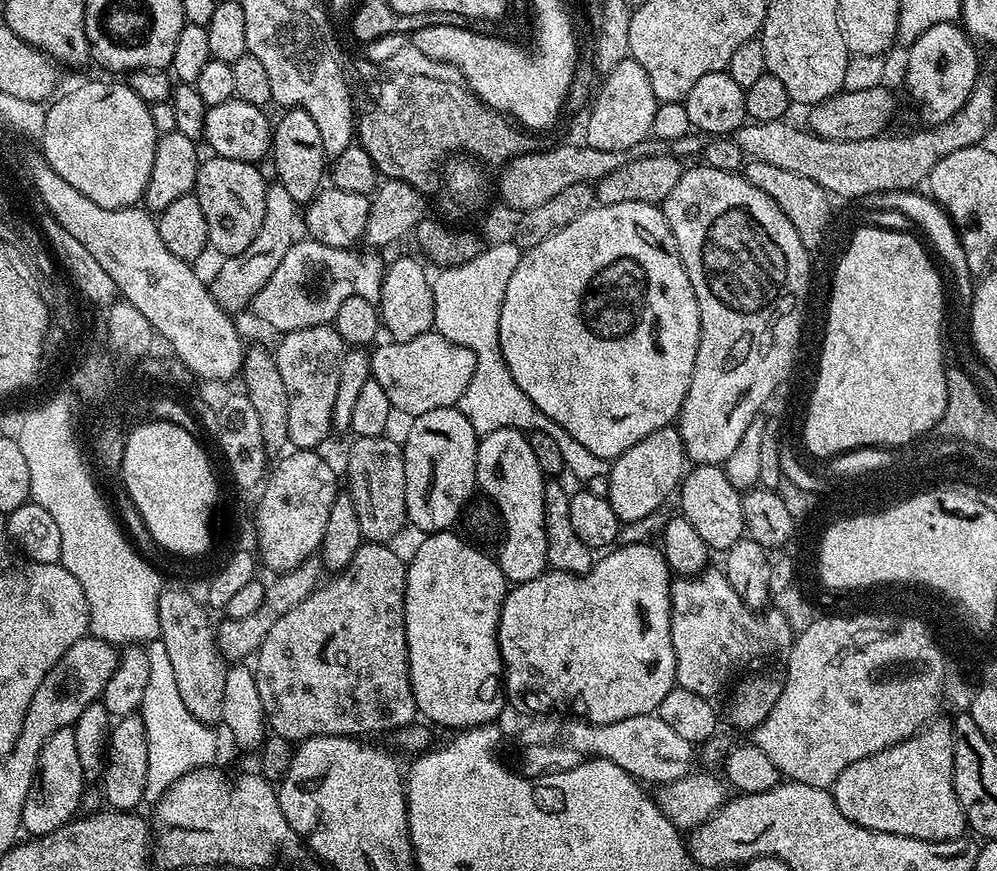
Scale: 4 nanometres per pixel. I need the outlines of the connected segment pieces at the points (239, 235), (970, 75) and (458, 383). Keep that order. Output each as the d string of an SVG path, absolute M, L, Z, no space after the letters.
M212 154L201 163L196 179L194 195L198 206L202 206L202 215L206 218L206 230L208 231L208 242L211 251L221 252L221 257L227 258L242 254L250 242L258 234L262 226L262 214L266 214L266 194L269 183L264 181L259 174L257 165L238 162L234 158L222 158Z
M953 21L936 23L909 43L904 84L913 102L920 107L925 125L941 124L954 118L954 114L962 110L966 98L970 98L980 79L978 54L974 47L975 43L963 27Z
M435 330L418 338L386 342L371 351L371 377L386 391L387 400L397 413L415 418L459 403L477 368L477 359L468 347L450 342Z

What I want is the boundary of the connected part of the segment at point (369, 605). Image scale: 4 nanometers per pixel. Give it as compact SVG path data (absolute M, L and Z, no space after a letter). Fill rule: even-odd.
M365 542L350 566L335 573L328 585L317 587L294 610L286 610L278 618L254 656L264 718L275 735L293 742L312 736L368 738L371 732L395 733L417 719L404 625L407 577L405 557L400 557L392 546Z

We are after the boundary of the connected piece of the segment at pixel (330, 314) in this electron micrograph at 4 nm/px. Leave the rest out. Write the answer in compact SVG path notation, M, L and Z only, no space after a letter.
M311 238L293 240L290 250L286 250L286 258L282 258L278 270L270 274L266 286L258 290L250 308L256 311L262 323L283 334L331 325L342 302L354 295L371 302L379 301L380 287L384 285L385 261L380 261L375 251L356 251L360 250L326 246Z

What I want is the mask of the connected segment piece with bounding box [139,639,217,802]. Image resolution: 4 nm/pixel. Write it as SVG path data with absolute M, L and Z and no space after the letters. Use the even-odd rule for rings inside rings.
M162 639L151 640L146 644L146 651L150 658L150 678L146 682L146 695L142 697L139 715L145 722L146 740L149 742L149 769L146 777L145 797L155 802L163 796L166 789L174 786L178 778L187 772L194 772L198 768L209 767L216 756L216 731L210 724L198 722L190 710L186 710L186 702L182 702L182 694L178 694L178 682L174 678L174 666L166 650L166 642Z

